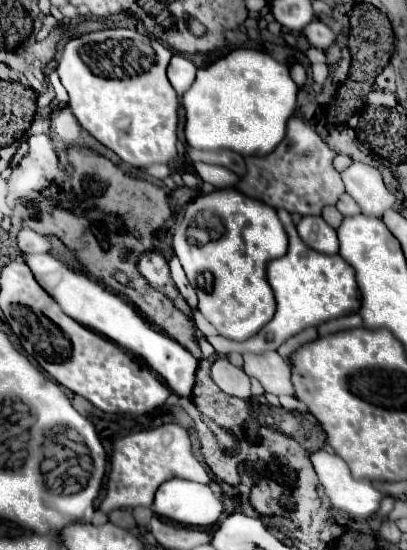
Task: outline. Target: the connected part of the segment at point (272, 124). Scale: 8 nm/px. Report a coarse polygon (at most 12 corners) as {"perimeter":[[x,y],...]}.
{"perimeter":[[232,50],[182,94],[196,150],[270,154],[298,86]]}

